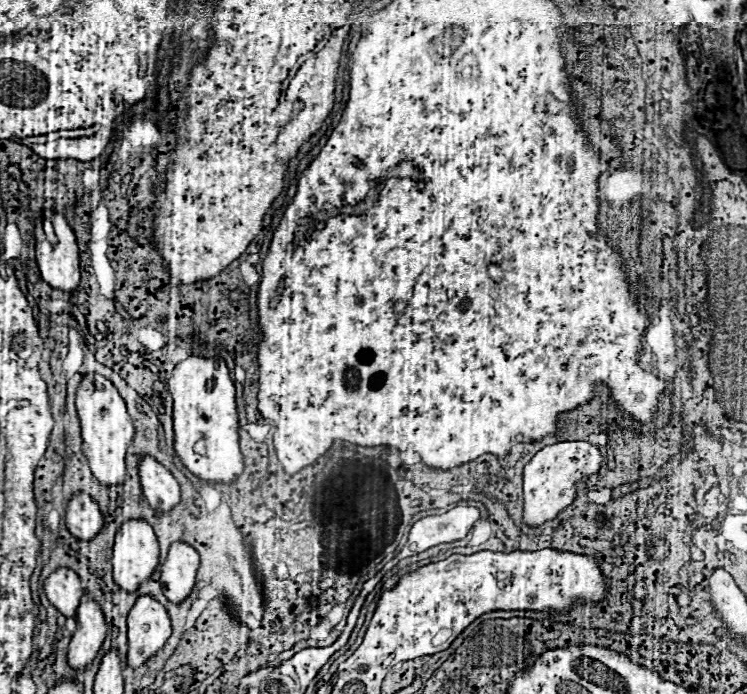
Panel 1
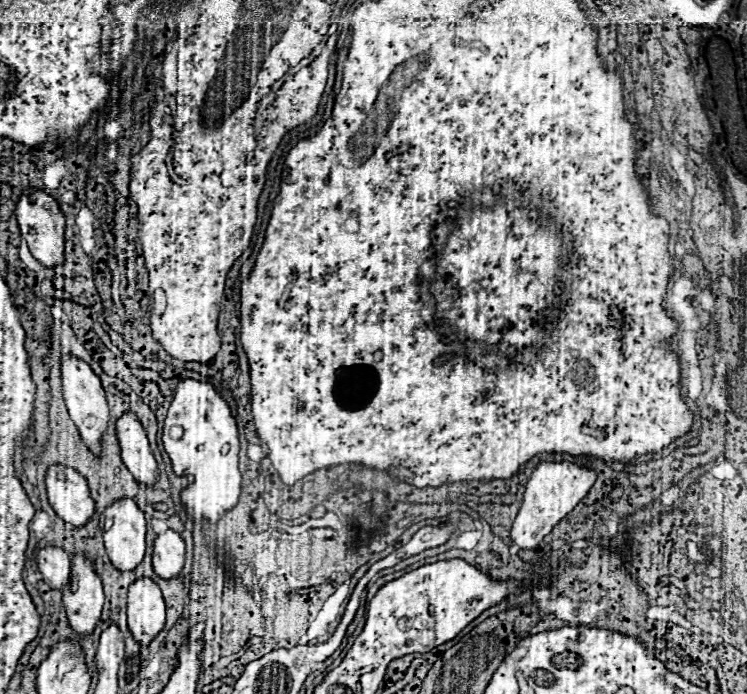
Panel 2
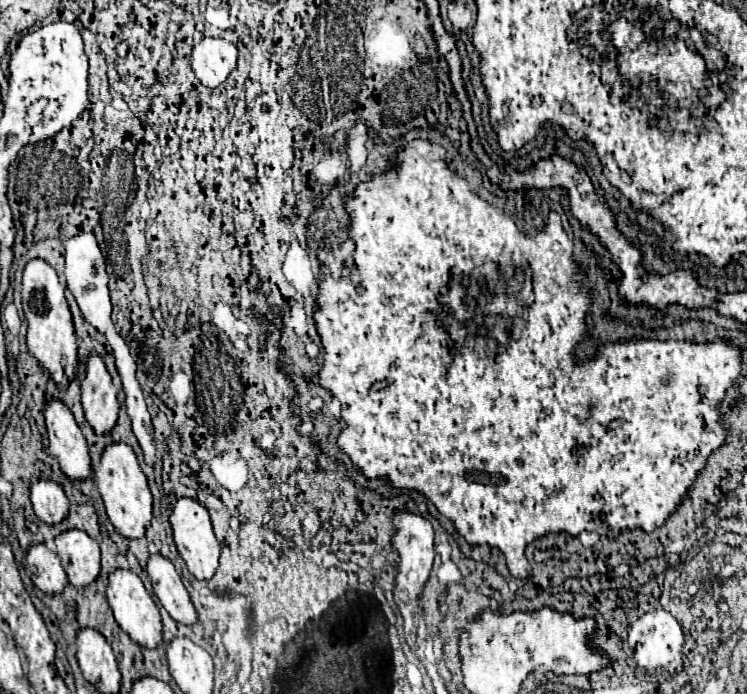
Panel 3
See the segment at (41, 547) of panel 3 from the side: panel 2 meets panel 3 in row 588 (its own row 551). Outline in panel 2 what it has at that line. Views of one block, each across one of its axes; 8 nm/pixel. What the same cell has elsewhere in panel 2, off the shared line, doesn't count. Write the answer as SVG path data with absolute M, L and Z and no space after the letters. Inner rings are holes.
M48 546L38 552L38 570L52 590L64 590L70 584L70 558L62 548Z

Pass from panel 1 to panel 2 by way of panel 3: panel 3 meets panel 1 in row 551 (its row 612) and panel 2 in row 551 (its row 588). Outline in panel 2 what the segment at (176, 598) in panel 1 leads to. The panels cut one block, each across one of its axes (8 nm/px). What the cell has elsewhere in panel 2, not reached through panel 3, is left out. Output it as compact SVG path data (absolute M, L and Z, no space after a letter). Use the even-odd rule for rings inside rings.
M172 530L158 534L158 538L154 540L152 562L154 562L154 572L160 578L164 578L164 580L178 578L184 568L184 562L186 562L184 540Z

